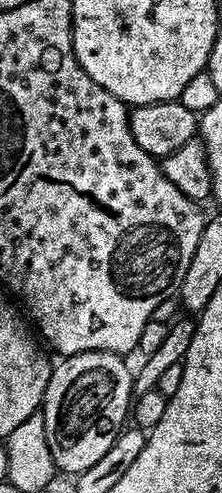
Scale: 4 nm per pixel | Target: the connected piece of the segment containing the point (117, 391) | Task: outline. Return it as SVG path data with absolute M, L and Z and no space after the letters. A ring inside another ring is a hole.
M82 352L70 354L59 359L52 368L49 383L46 384L42 413L46 424L46 444L50 444L50 456L54 456L54 464L61 475L75 476L86 472L86 468L98 464L106 452L110 452L110 444L125 429L130 418L130 407L134 402L134 374L123 357L110 352Z

